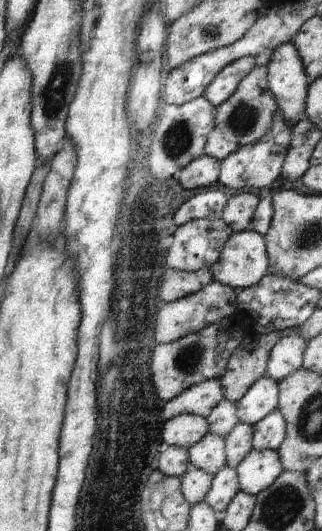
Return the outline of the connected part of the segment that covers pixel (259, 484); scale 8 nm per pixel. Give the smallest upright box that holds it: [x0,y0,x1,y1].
[235,448,283,496]

